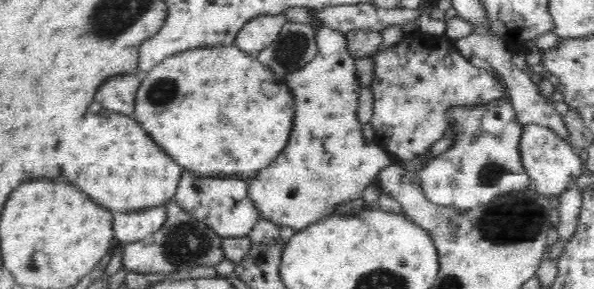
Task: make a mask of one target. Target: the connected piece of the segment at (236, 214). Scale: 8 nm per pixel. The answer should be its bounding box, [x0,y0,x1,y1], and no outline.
[174,170,261,239]

